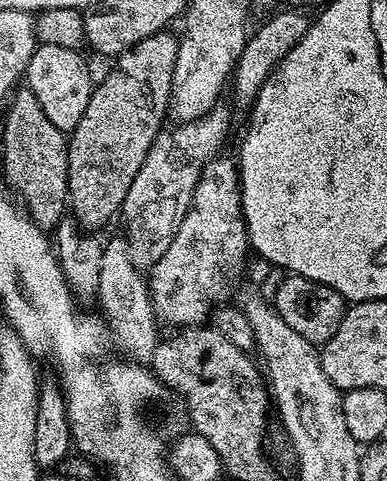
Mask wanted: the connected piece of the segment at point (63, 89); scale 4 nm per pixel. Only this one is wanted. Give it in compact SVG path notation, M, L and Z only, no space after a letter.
M38 43L31 62L25 68L27 87L33 91L35 98L39 98L43 114L47 114L48 121L66 134L72 133L73 128L79 126L79 118L83 118L83 110L87 110L87 102L91 102L95 87L95 76L93 80L89 64L81 55L75 48Z

